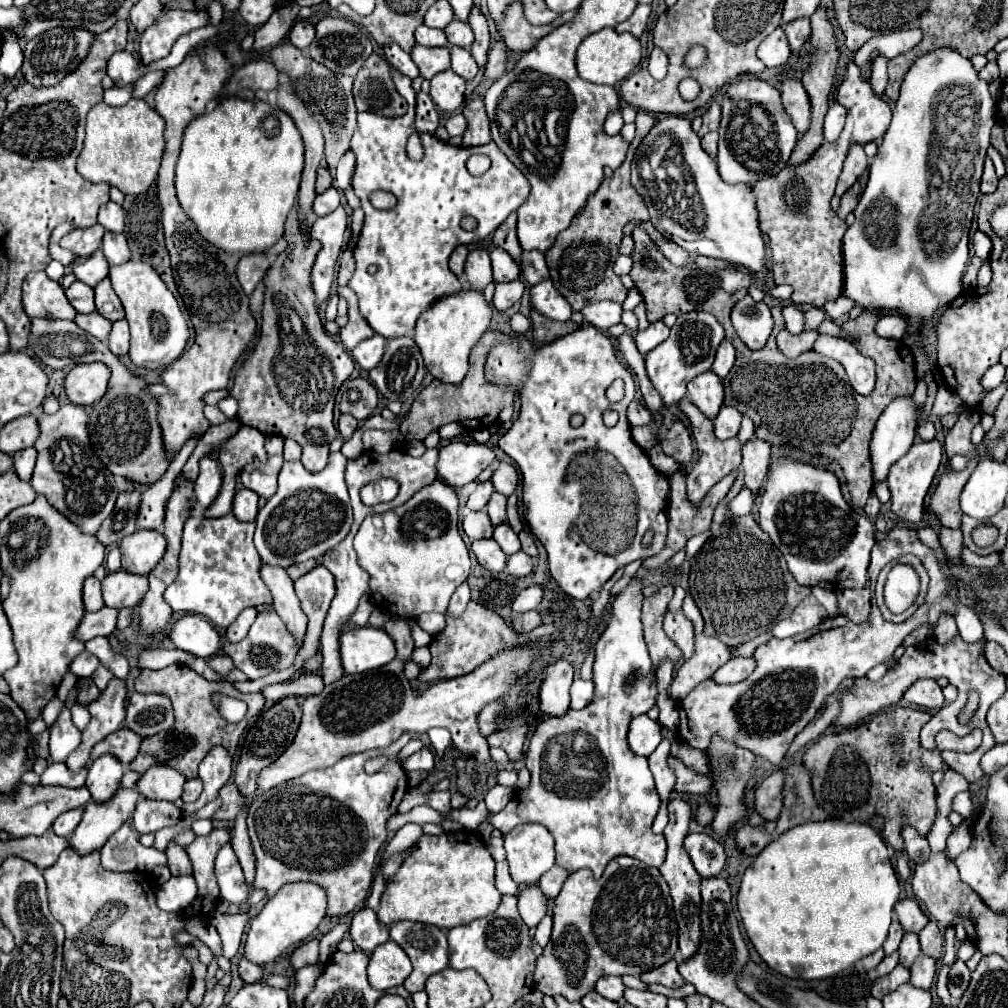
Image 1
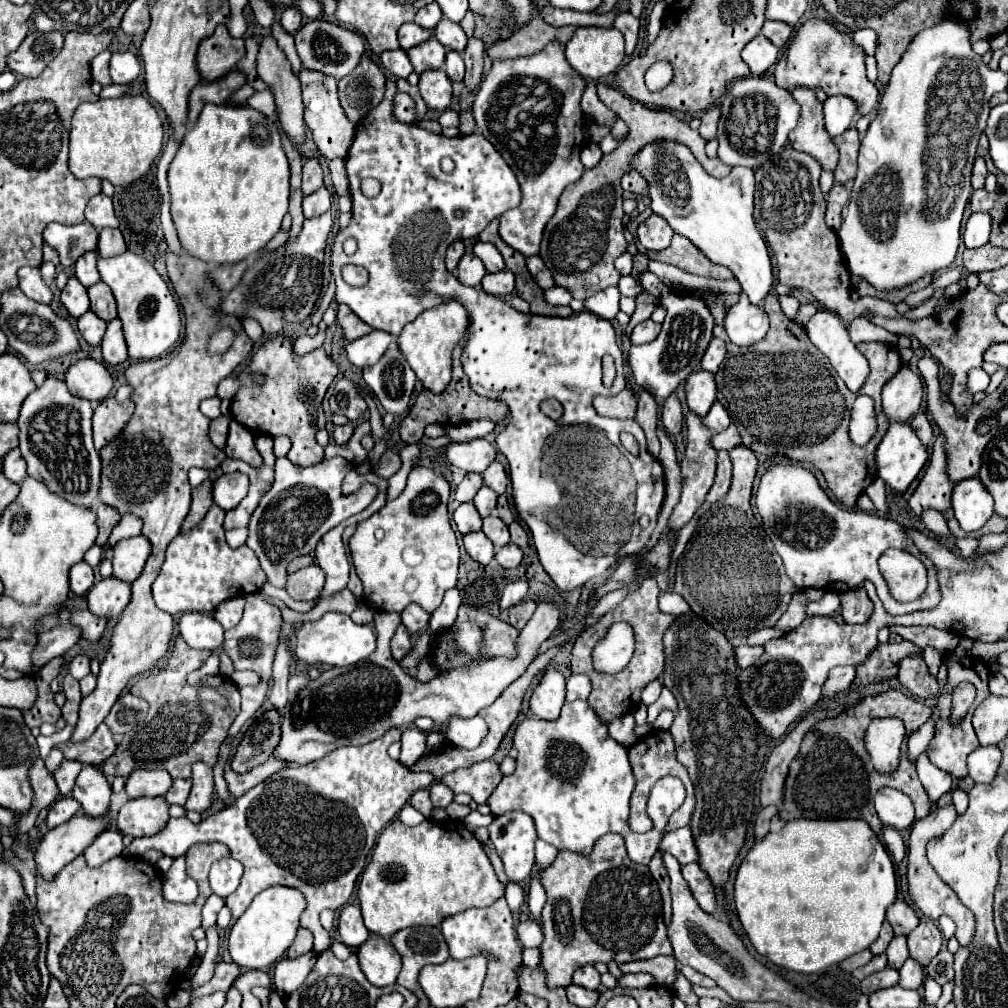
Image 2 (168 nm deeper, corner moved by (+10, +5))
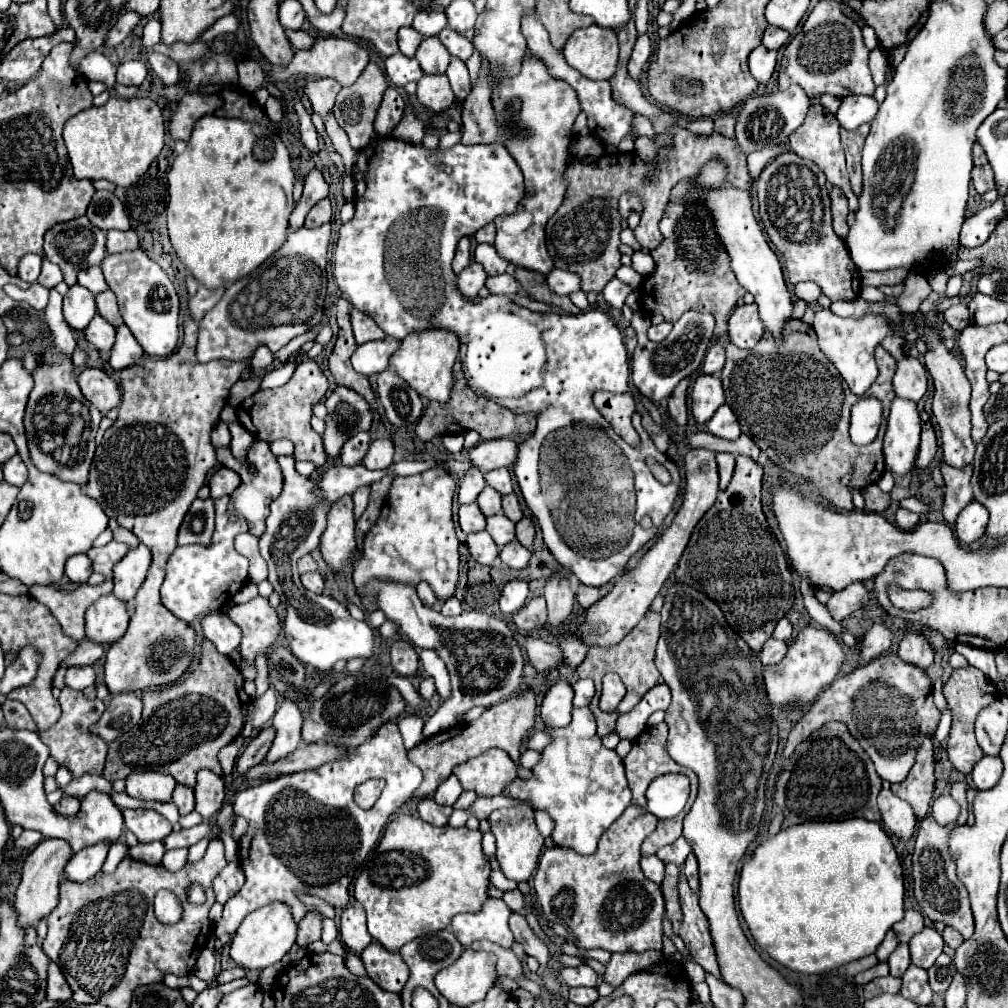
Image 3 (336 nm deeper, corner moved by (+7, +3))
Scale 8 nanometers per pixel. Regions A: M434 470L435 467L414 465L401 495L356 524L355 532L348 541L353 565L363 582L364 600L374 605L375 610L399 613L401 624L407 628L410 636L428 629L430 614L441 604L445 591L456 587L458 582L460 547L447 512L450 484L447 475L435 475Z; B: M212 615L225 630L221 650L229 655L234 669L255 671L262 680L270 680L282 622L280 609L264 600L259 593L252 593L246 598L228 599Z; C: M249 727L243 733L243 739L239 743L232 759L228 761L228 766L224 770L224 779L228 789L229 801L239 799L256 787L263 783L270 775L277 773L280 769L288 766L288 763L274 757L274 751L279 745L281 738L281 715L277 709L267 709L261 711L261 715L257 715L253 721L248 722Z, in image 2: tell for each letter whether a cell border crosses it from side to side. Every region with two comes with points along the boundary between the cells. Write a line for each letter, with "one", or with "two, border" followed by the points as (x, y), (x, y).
A: two, border (400, 614), (412, 603), (419, 604), (429, 614)
B: two, border (246, 598), (241, 618), (225, 630)
C: two, border (273, 756), (270, 756), (246, 772), (235, 772), (227, 766)

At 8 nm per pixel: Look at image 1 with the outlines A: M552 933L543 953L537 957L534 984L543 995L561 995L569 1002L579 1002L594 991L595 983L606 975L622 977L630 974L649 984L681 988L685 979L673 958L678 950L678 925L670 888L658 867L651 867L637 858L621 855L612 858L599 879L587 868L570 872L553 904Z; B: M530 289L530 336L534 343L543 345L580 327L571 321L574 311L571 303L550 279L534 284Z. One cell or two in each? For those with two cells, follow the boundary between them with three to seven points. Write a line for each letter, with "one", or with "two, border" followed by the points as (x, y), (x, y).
A: two, border (672, 959), (644, 971), (639, 976)
B: two, border (531, 307), (555, 320), (570, 319)

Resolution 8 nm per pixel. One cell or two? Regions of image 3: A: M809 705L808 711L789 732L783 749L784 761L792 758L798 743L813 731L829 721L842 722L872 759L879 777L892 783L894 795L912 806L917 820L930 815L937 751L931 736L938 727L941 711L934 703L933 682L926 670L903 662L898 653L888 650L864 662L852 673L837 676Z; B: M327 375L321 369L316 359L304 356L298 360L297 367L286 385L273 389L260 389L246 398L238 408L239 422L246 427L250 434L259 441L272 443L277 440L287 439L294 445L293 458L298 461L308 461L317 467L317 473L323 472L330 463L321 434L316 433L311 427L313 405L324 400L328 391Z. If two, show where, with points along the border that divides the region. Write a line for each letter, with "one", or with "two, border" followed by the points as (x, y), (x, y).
A: two, border (930, 737), (926, 736), (921, 741), (914, 762), (906, 776), (899, 782), (892, 784)
B: one

